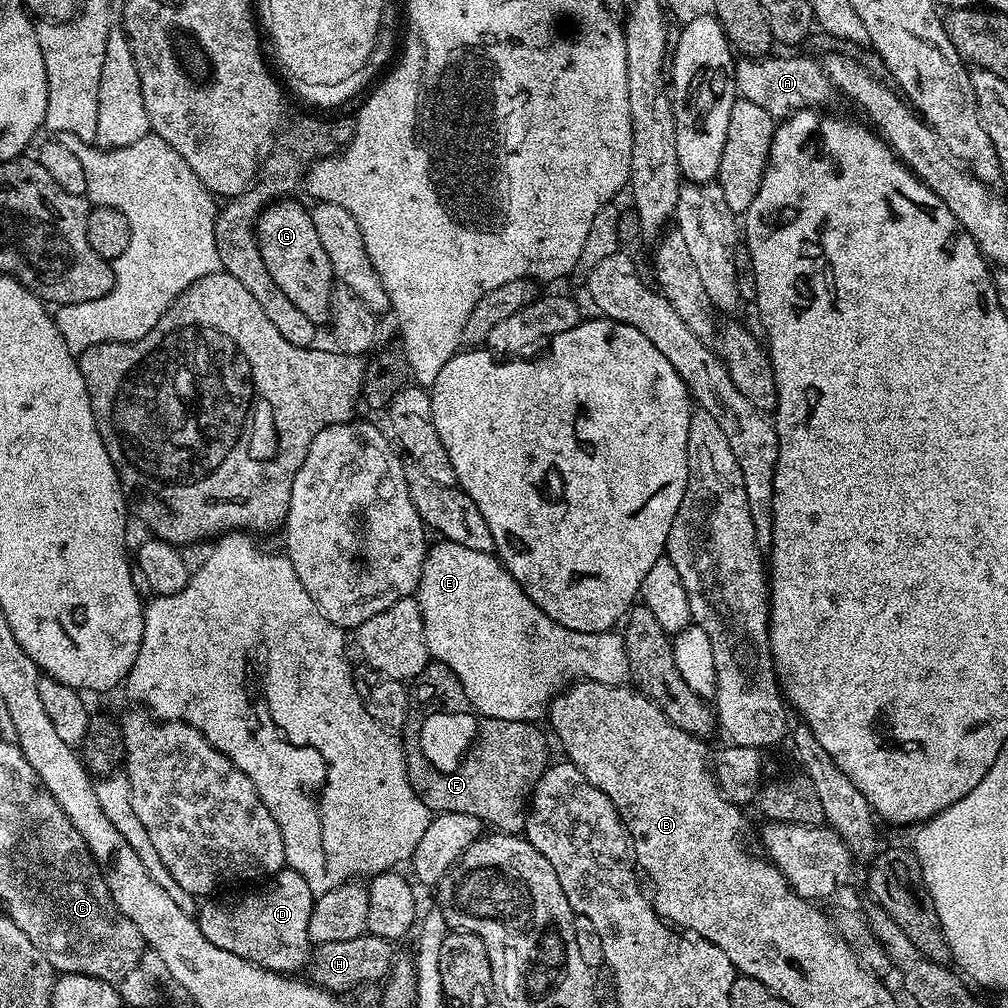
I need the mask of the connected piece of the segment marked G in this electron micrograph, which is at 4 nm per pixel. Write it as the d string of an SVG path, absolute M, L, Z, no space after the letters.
M281 198L261 212L254 229L256 245L278 290L282 290L282 294L286 294L286 298L290 298L290 302L310 318L310 322L324 326L332 319L334 277L330 258L326 258L326 250L322 250L311 211L292 199L296 198Z

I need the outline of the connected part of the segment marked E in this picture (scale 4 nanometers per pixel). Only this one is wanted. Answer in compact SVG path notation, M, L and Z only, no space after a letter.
M443 538L435 541L437 544L427 549L424 553L424 565L420 575L420 584L414 593L414 599L420 603L422 610L422 622L426 630L426 646L428 655L435 663L444 664L456 675L466 698L472 704L473 709L481 717L489 716L492 720L512 720L511 722L537 722L543 721L553 700L564 691L565 688L582 680L597 680L600 684L610 684L620 686L629 679L628 659L624 649L624 638L619 631L609 630L606 632L579 632L570 630L554 618L550 618L535 604L530 597L522 590L522 586L508 571L493 553L483 552L482 550L470 550L467 546L458 546L458 542L450 542Z

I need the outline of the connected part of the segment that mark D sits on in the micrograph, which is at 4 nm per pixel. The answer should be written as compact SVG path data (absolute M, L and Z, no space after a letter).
M285 866L280 872L267 877L263 882L249 887L247 890L236 890L233 896L220 896L208 898L198 908L198 923L202 934L214 942L222 950L230 950L230 954L238 954L238 958L246 958L252 964L260 964L270 972L281 974L296 974L309 963L313 952L313 943L308 933L308 923L312 913L314 895L310 886L306 886L306 878L298 874L294 869Z

